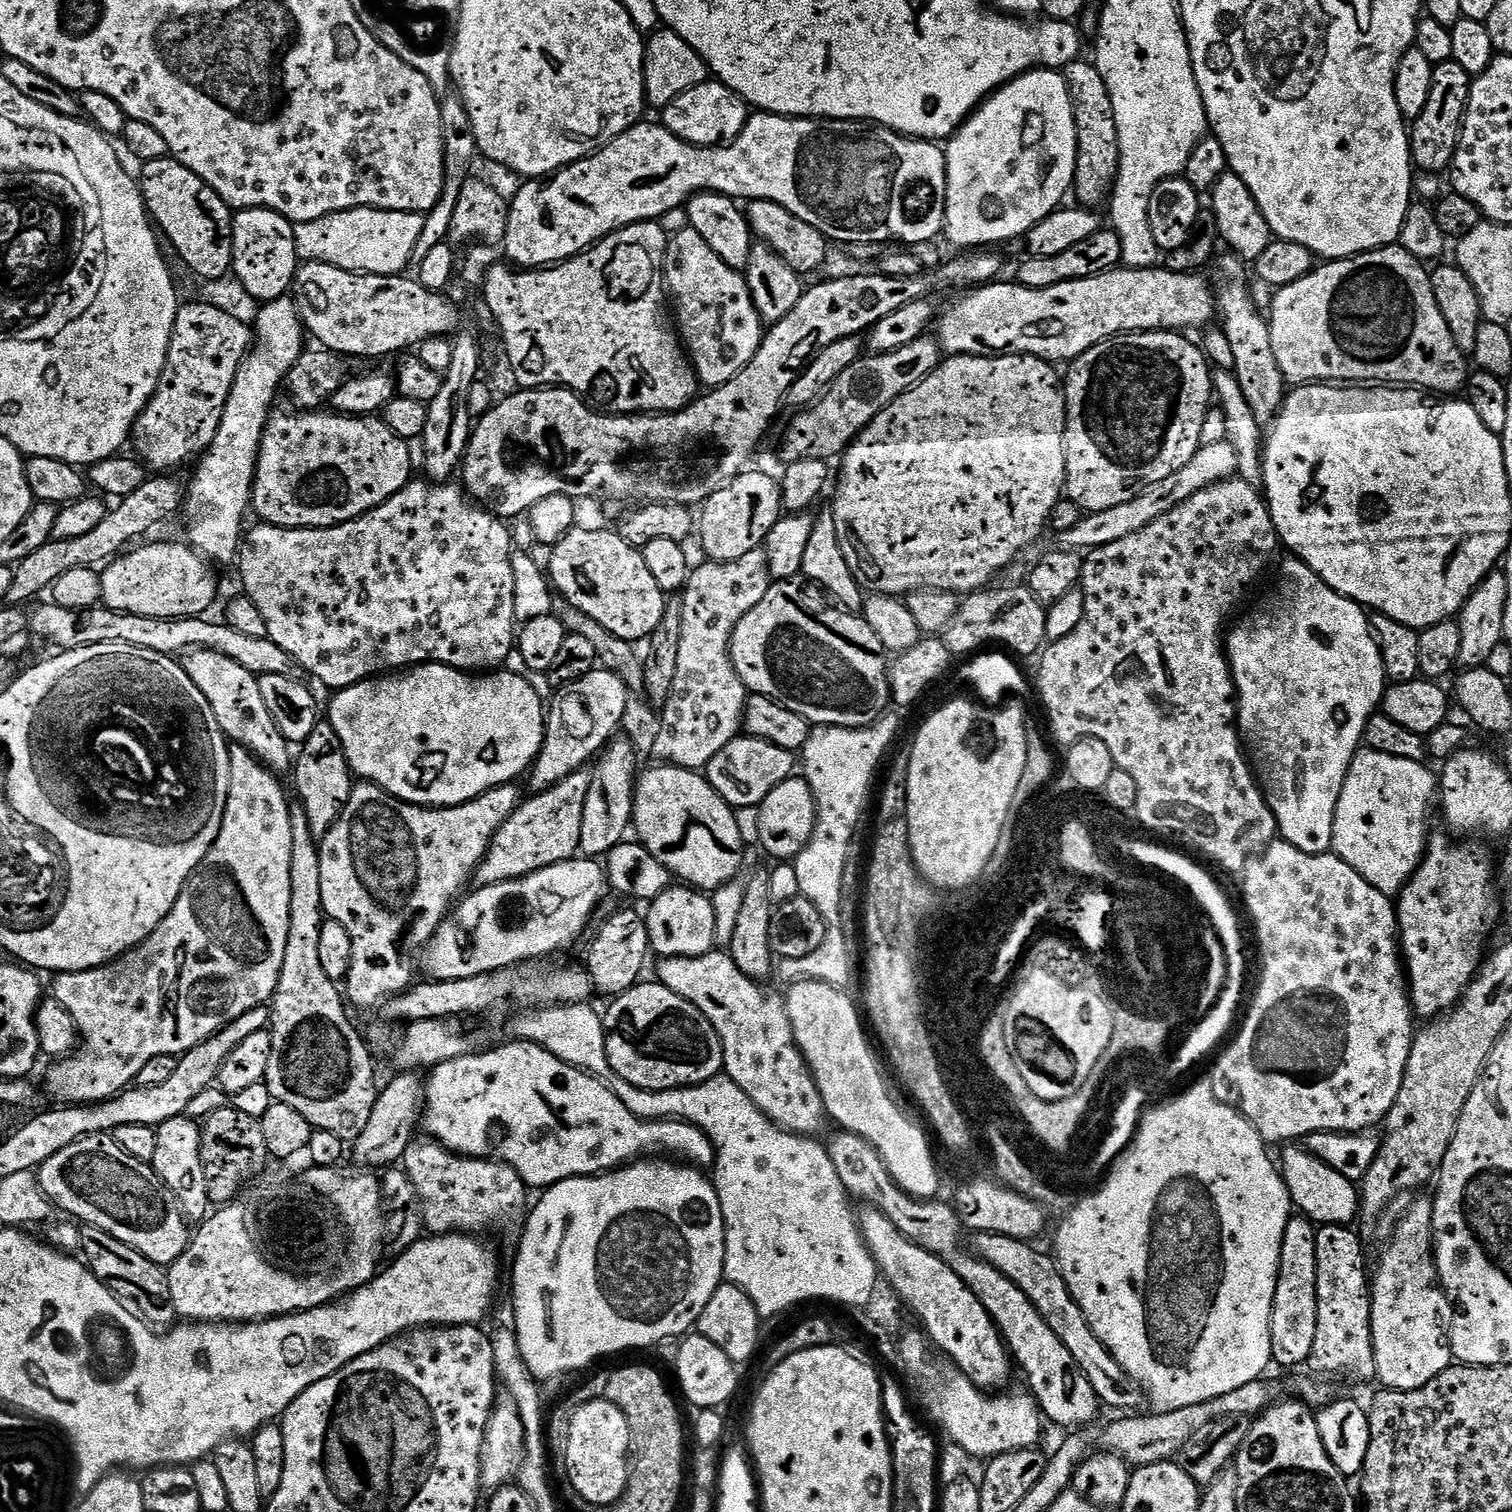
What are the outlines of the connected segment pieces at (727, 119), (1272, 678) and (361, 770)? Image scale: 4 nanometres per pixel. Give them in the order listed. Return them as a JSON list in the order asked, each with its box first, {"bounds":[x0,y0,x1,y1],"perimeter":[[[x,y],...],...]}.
[{"bounds":[662,78,749,148],"perimeter":[[[710,78],[705,84],[699,84],[678,94],[674,102],[664,107],[662,124],[687,144],[697,144],[699,148],[715,148],[716,145],[726,144],[735,138],[742,126],[746,126],[749,115],[749,105],[737,92],[730,90],[719,80]]]},{"bounds":[1226,558,1370,854],"perimeter":[[[1288,558],[1284,564],[1284,592],[1288,597],[1273,610],[1272,616],[1260,616],[1257,620],[1248,620],[1240,624],[1232,633],[1226,636],[1226,655],[1228,666],[1232,670],[1235,702],[1238,709],[1238,728],[1242,733],[1245,745],[1256,748],[1260,756],[1268,760],[1276,760],[1280,768],[1272,772],[1272,777],[1266,784],[1266,808],[1271,812],[1275,827],[1280,827],[1279,835],[1298,850],[1306,854],[1322,854],[1332,848],[1332,823],[1340,791],[1348,768],[1352,764],[1352,757],[1356,755],[1364,739],[1364,727],[1368,721],[1369,713],[1364,712],[1364,704],[1360,701],[1360,660],[1356,657],[1356,644],[1369,643],[1370,620],[1365,609],[1357,604],[1355,599],[1349,598],[1345,593],[1335,592],[1326,581],[1314,570],[1310,570],[1304,561],[1299,558]]]},{"bounds":[326,662,546,808],"perimeter":[[[431,662],[413,667],[403,674],[380,674],[375,678],[363,680],[360,684],[351,684],[349,688],[341,688],[331,697],[326,708],[327,723],[338,734],[338,738],[344,747],[344,753],[348,759],[348,766],[361,781],[377,784],[379,788],[385,788],[389,794],[399,800],[405,800],[411,804],[423,804],[433,808],[453,808],[455,804],[465,804],[467,800],[474,800],[491,788],[498,788],[502,784],[515,781],[519,772],[527,773],[533,760],[540,752],[544,744],[544,722],[546,719],[545,701],[540,701],[536,688],[527,680],[529,677],[515,676],[512,672],[496,670],[491,674],[476,674],[471,680],[467,671],[459,668],[447,668],[444,664]]]}]

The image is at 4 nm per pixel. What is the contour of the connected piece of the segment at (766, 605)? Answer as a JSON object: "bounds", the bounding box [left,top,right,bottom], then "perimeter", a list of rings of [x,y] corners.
{"bounds":[732,578,893,728],"perimeter":[[[793,578],[773,583],[768,589],[766,598],[762,598],[762,602],[758,602],[758,606],[754,606],[754,610],[750,610],[740,619],[732,635],[732,664],[736,668],[736,673],[749,693],[770,698],[783,708],[794,710],[794,714],[798,714],[803,720],[807,720],[813,725],[829,728],[870,728],[875,721],[889,711],[888,704],[893,703],[892,687],[888,681],[890,660],[882,642],[878,638],[878,634],[874,634],[874,630],[870,630],[863,615],[845,612],[843,608],[830,602],[829,597],[817,585],[811,582],[799,584],[800,582],[799,579]]]}

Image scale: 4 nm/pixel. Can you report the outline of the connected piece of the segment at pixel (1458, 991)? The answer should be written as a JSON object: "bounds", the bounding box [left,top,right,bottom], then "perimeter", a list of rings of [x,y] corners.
{"bounds":[1394,835,1502,1018],"perimeter":[[[1429,835],[1426,851],[1408,883],[1400,889],[1398,899],[1394,909],[1398,948],[1406,965],[1408,999],[1412,1001],[1412,1011],[1417,1017],[1436,1018],[1447,1013],[1463,997],[1464,989],[1476,979],[1482,964],[1480,936],[1490,935],[1496,919],[1502,916],[1498,892],[1496,896],[1495,890],[1492,889],[1492,860],[1476,848],[1451,844],[1444,836]]]}

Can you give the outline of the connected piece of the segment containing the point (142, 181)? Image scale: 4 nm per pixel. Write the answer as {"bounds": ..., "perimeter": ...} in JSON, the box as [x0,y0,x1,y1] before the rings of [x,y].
{"bounds":[138,158,233,281],"perimeter":[[[165,158],[163,160],[149,160],[138,172],[140,193],[144,196],[144,203],[148,205],[148,215],[155,225],[176,247],[185,266],[196,276],[201,276],[201,281],[210,281],[227,277],[232,272],[232,218],[233,209],[216,193],[194,170],[182,166],[178,161]]]}

